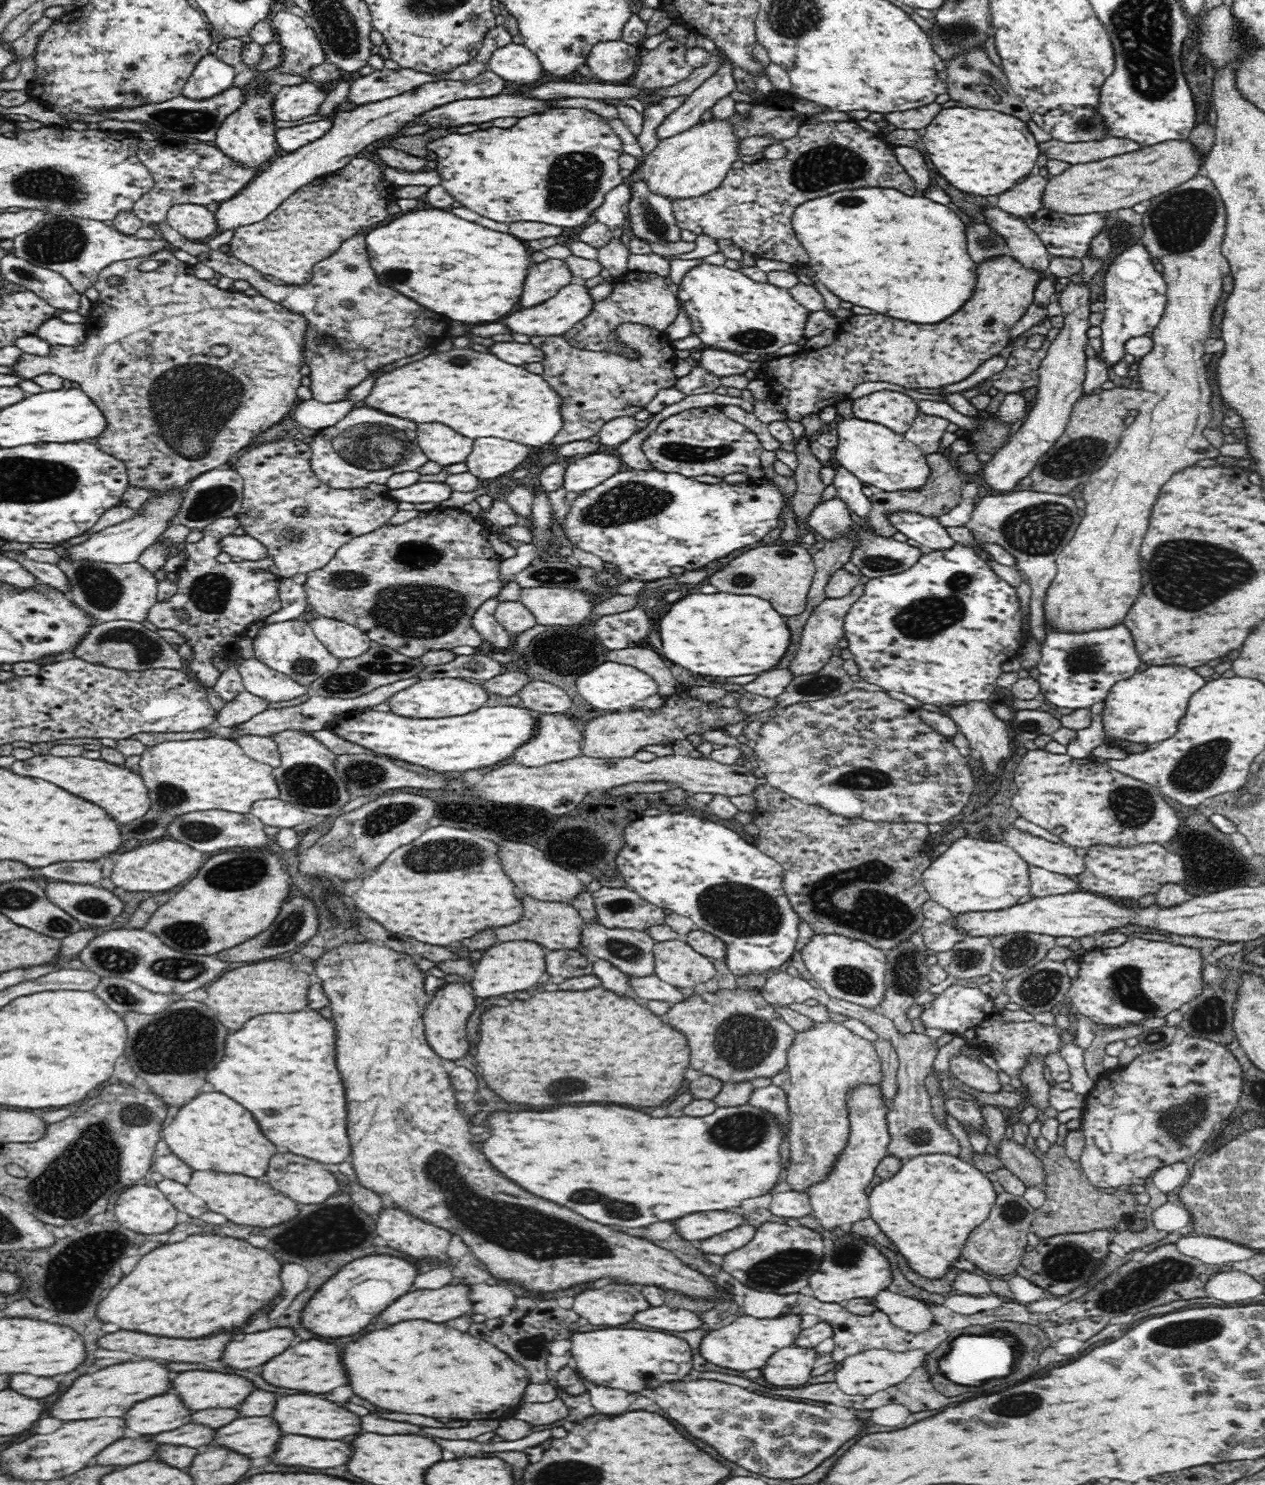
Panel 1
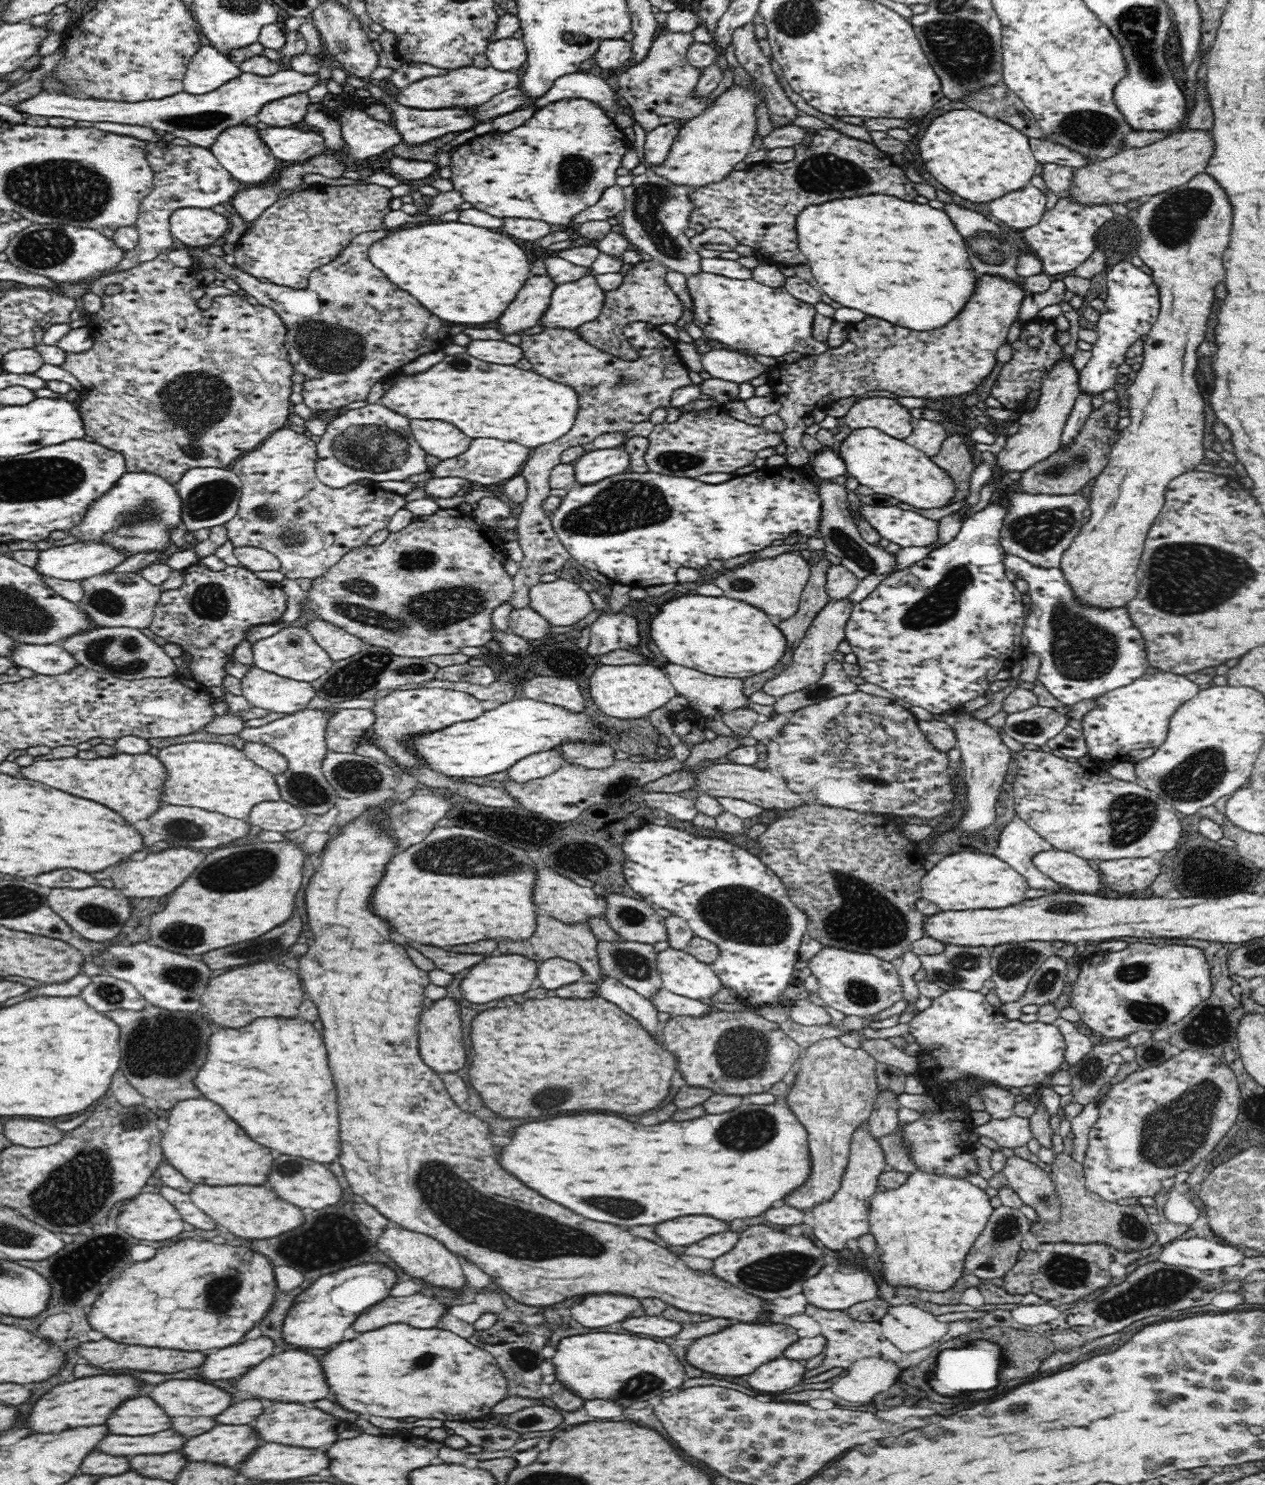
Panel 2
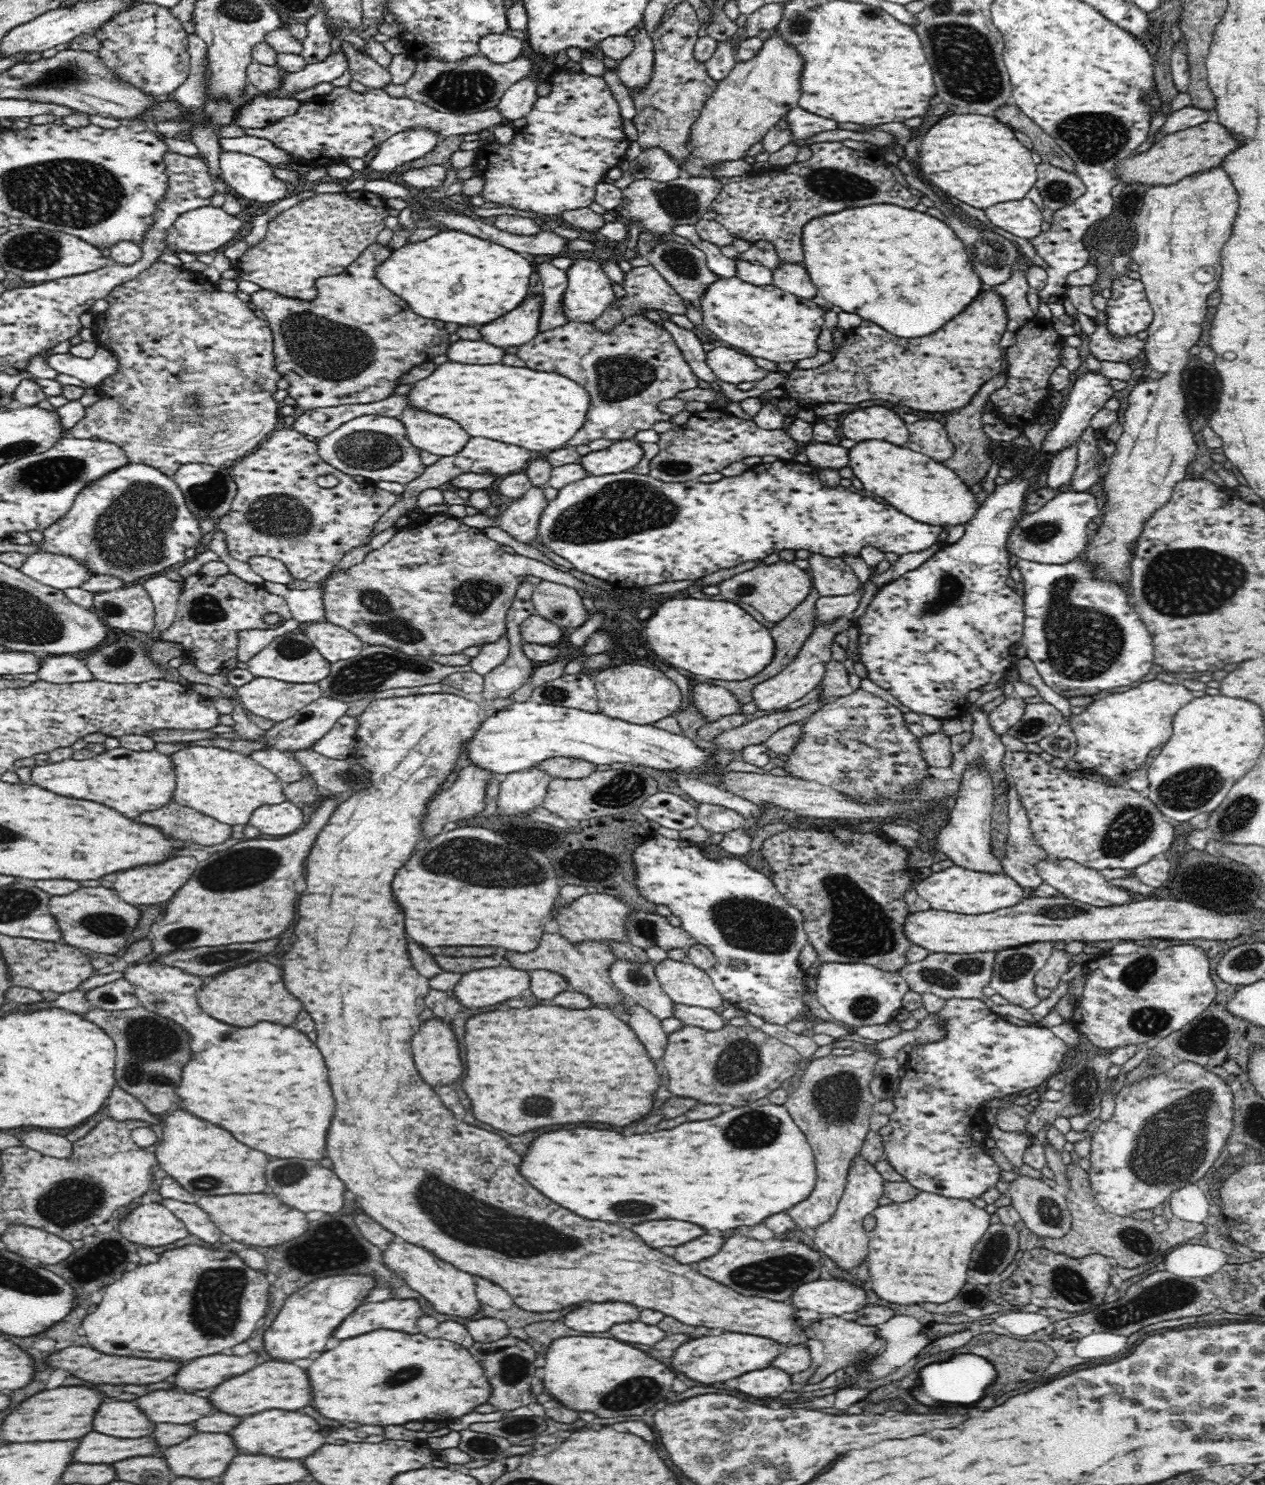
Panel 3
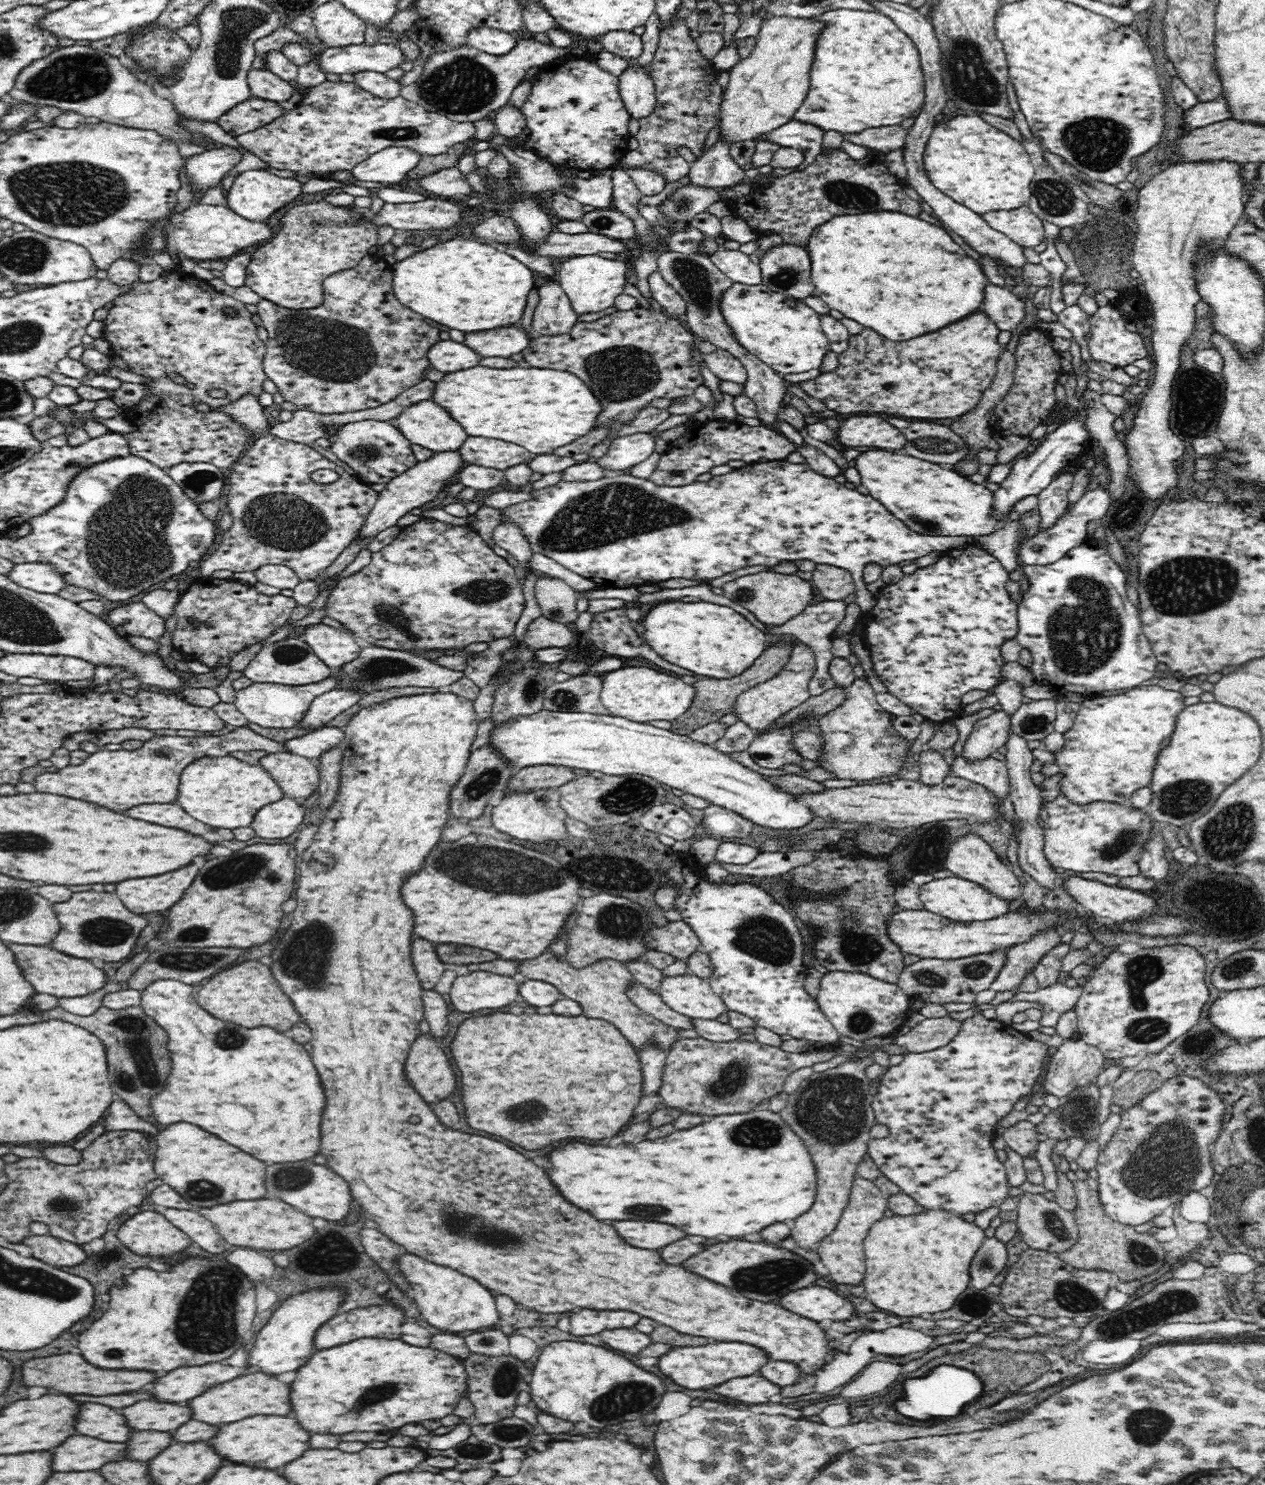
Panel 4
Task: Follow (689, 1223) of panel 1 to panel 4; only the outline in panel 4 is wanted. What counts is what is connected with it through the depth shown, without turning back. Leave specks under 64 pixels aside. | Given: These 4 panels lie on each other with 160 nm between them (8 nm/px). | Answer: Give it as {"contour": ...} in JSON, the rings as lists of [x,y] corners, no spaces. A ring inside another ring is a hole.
{"contour":[[[618,1220],[618,1222],[612,1222],[612,1226],[628,1244],[632,1244],[636,1248],[646,1248],[646,1250],[658,1250],[658,1248],[686,1236],[680,1230],[676,1230],[674,1226],[660,1224],[660,1222],[638,1222],[638,1220],[624,1222],[624,1220]]]}

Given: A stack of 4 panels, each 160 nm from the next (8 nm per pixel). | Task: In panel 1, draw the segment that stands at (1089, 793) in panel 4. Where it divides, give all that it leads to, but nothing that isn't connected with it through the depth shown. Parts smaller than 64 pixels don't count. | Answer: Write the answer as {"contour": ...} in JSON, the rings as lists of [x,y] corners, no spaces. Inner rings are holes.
{"contour":[[[1176,664],[1152,666],[1112,686],[1103,701],[1101,712],[1106,742],[1122,738],[1128,742],[1157,743],[1176,734],[1179,720],[1188,708],[1190,698],[1207,684],[1206,679],[1192,668]]]}

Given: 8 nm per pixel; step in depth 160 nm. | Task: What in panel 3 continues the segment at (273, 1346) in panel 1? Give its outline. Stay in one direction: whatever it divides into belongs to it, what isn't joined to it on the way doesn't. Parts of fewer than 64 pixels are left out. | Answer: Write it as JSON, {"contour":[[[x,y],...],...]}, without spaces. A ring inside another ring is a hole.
{"contour":[[[231,1352],[210,1354],[185,1362],[170,1379],[177,1390],[214,1388],[229,1378],[252,1370],[258,1362],[256,1353],[237,1356]]]}

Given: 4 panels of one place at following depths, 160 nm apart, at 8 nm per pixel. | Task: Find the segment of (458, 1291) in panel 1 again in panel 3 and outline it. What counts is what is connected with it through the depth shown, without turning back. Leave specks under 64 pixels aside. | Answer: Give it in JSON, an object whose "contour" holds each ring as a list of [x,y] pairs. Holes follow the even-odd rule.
{"contour":[[[394,1298],[384,1302],[360,1304],[356,1312],[351,1312],[336,1328],[334,1336],[346,1340],[382,1328],[416,1334],[416,1320],[424,1315],[423,1310],[422,1305],[413,1298]]]}

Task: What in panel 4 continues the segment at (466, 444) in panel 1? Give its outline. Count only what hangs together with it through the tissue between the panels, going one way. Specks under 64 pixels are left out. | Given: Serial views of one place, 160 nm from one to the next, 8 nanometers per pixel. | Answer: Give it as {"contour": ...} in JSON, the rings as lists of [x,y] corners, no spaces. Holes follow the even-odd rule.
{"contour":[[[432,399],[408,406],[393,423],[411,444],[428,448],[434,453],[458,451],[468,438],[464,428]]]}

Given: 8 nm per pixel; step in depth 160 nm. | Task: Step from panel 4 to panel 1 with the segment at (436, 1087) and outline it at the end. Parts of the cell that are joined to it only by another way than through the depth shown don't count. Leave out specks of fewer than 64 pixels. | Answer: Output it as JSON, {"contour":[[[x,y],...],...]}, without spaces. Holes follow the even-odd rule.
{"contour":[[[468,979],[464,983],[446,984],[446,986],[438,988],[422,1014],[425,1024],[425,1039],[428,1040],[428,1045],[432,1047],[438,1057],[449,1061],[461,1060],[468,1054],[466,1022],[468,1022],[478,999],[473,995],[472,986],[466,982]]]}

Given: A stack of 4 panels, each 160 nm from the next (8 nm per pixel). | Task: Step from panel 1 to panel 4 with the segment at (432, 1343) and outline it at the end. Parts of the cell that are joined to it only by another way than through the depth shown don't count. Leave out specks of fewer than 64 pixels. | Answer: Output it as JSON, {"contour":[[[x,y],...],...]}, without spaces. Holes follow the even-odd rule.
{"contour":[[[358,1338],[352,1342],[346,1342],[340,1346],[332,1346],[326,1350],[316,1351],[312,1356],[296,1371],[296,1379],[289,1384],[289,1400],[291,1411],[298,1424],[312,1432],[312,1434],[346,1434],[346,1432],[386,1432],[392,1428],[402,1428],[404,1424],[416,1424],[424,1420],[440,1420],[448,1414],[452,1414],[460,1398],[467,1397],[467,1374],[463,1361],[452,1355],[444,1353],[430,1347],[416,1348],[414,1345],[404,1343],[400,1338]]]}

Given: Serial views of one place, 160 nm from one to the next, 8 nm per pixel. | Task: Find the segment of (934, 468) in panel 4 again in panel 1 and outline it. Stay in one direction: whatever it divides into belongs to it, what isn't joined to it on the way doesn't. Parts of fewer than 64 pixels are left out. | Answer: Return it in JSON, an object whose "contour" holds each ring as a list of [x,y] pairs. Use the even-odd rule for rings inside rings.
{"contour":[[[852,417],[844,419],[837,424],[838,444],[835,446],[834,454],[836,462],[857,476],[864,484],[871,484],[886,492],[902,492],[902,490],[916,491],[922,488],[930,476],[930,466],[928,466],[925,454],[913,442],[905,439],[905,435],[898,434],[890,430],[887,426],[868,422]]]}

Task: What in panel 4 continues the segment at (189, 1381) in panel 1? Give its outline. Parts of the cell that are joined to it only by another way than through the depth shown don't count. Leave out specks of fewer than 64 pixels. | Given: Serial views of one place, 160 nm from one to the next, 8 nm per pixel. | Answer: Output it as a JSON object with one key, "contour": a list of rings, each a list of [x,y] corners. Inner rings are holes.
{"contour":[[[154,1398],[140,1400],[134,1406],[122,1408],[128,1426],[134,1431],[162,1430],[172,1432],[191,1418],[187,1403],[160,1402]]]}

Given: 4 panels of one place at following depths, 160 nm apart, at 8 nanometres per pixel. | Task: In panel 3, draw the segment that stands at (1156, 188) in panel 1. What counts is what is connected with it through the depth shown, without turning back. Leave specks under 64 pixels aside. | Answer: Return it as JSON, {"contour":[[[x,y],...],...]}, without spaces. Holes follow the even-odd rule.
{"contour":[[[1216,120],[1203,122],[1198,126],[1168,134],[1158,144],[1153,144],[1142,154],[1124,158],[1114,168],[1114,173],[1118,175],[1118,183],[1126,182],[1129,185],[1139,182],[1150,184],[1150,186],[1169,185],[1195,172],[1220,167],[1220,162],[1240,146],[1241,142]]]}

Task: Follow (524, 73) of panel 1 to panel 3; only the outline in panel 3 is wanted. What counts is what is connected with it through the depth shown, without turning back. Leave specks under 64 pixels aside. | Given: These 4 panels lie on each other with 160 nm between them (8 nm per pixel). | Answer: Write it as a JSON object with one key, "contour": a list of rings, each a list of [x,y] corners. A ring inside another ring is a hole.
{"contour":[[[505,33],[485,34],[479,40],[479,52],[494,63],[507,63],[520,55],[522,41]]]}

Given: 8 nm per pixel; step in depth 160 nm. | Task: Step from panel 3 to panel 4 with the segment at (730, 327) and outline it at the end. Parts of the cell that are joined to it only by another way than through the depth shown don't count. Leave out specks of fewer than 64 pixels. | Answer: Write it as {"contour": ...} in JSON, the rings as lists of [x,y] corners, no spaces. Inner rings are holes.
{"contour":[[[733,283],[720,298],[720,311],[726,319],[726,323],[730,325],[734,337],[738,339],[738,343],[777,373],[800,374],[800,372],[816,370],[816,368],[821,367],[826,354],[831,352],[828,337],[821,325],[821,316],[806,306],[802,299],[774,292],[762,283],[757,285]]]}

